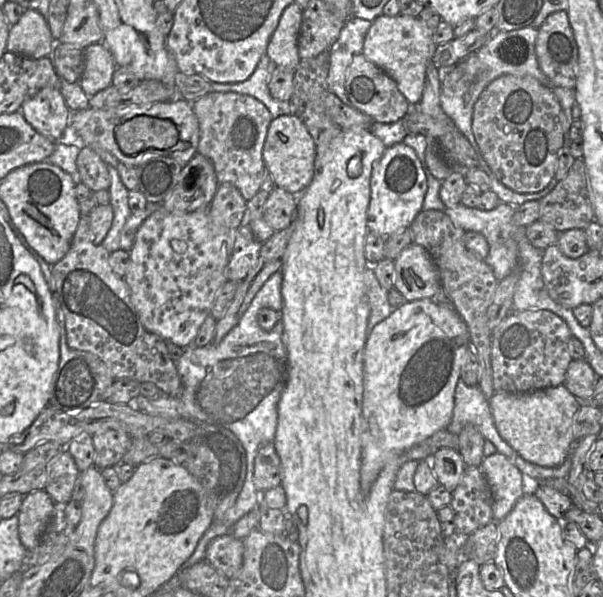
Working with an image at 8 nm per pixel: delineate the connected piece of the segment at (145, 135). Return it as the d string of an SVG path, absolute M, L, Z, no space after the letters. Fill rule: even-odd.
M137 115L118 126L115 137L121 151L126 155L133 155L146 149L167 149L172 147L178 140L178 130L169 119Z

